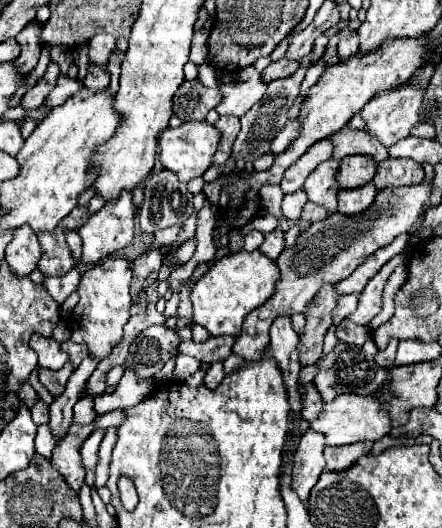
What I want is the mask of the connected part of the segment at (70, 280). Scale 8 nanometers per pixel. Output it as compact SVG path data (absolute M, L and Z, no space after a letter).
M73 268L73 270L67 272L65 276L47 276L45 282L43 282L43 286L49 290L49 294L53 296L53 300L61 306L61 304L67 300L67 296L77 290L79 280L81 280L81 276L79 276L79 272Z

